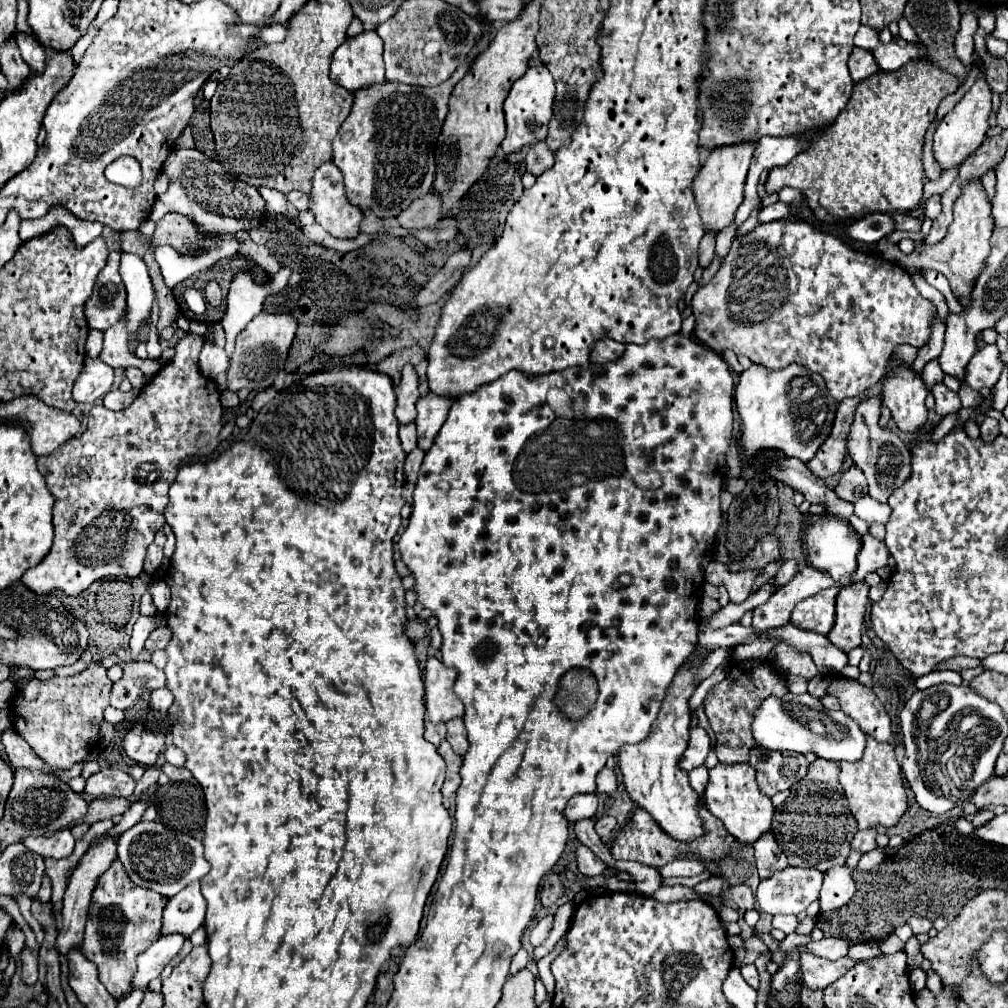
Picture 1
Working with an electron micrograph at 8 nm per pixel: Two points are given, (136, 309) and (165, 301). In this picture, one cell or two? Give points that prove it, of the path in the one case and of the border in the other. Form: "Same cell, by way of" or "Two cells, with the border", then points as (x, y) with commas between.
Two cells, with the border (142, 258), (145, 261), (145, 264), (147, 265), (149, 276), (151, 277), (151, 282), (153, 285), (154, 295), (156, 296), (156, 298)

